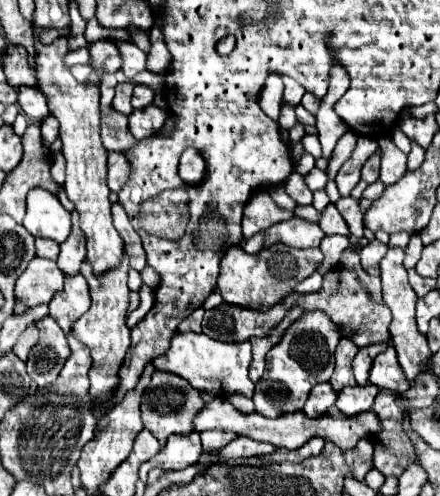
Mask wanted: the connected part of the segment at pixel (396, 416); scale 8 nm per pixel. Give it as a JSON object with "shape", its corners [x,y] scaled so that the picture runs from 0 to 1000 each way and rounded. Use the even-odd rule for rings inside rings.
{"shape":[[[864,786],[845,827],[859,835],[868,851],[868,871],[845,879],[850,911],[850,940],[873,960],[909,960],[927,935],[945,931],[941,899],[914,863],[914,823],[905,819],[909,806],[891,790]]]}

